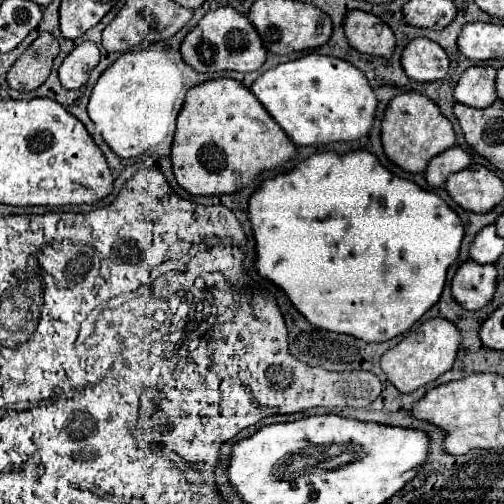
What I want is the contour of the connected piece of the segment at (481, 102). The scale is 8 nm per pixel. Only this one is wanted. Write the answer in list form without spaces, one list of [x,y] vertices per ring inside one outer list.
[[[492,66],[468,68],[454,88],[454,98],[472,108],[492,106],[498,100],[496,68],[492,68]]]

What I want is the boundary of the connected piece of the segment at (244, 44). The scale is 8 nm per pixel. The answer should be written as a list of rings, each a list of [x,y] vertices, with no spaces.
[[[232,6],[210,10],[198,22],[198,26],[184,38],[180,52],[186,64],[190,64],[196,72],[204,72],[204,74],[210,74],[214,70],[252,72],[252,70],[260,70],[268,58],[268,50],[264,48],[248,16],[240,14]]]

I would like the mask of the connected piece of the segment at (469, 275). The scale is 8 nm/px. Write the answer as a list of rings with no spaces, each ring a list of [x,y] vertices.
[[[464,262],[452,278],[452,296],[466,310],[480,310],[488,306],[496,294],[496,266]]]

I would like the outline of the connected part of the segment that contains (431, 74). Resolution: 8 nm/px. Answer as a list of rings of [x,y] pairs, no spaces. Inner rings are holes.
[[[414,38],[402,52],[404,72],[418,82],[442,80],[450,70],[448,54],[428,38]]]

